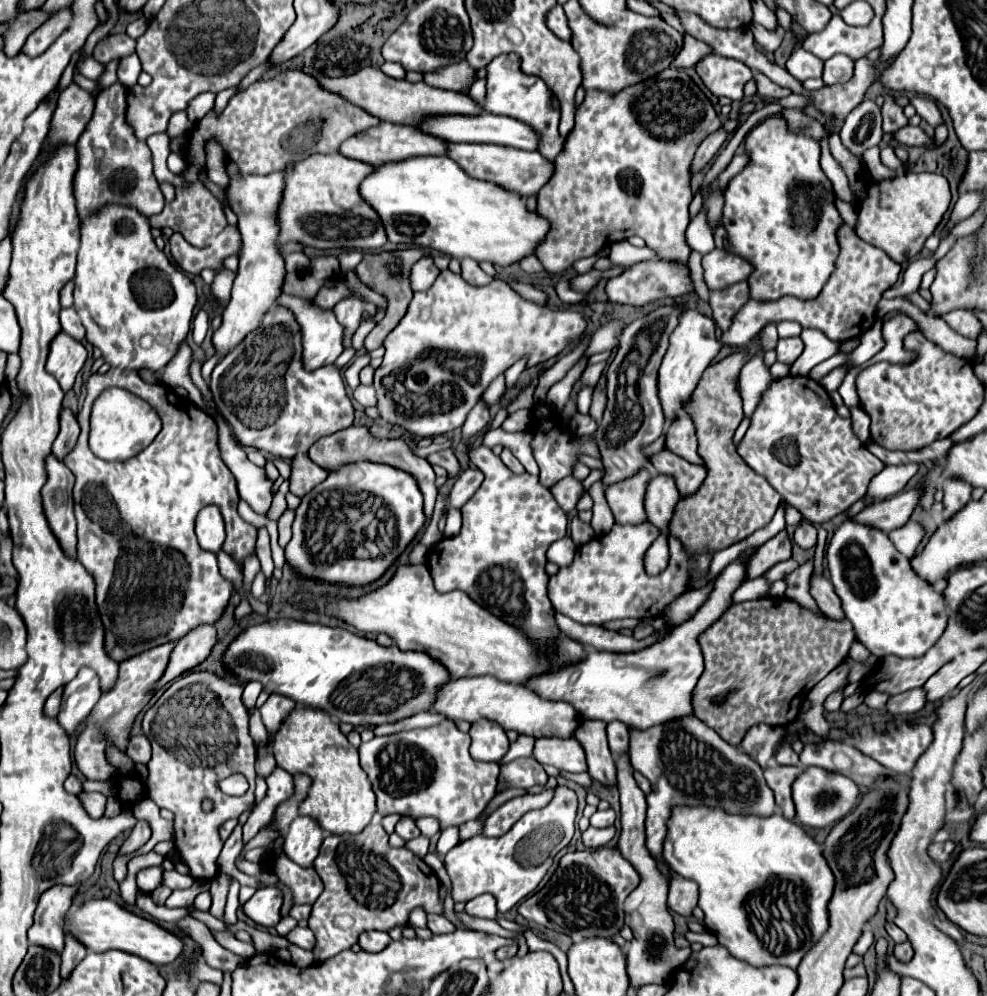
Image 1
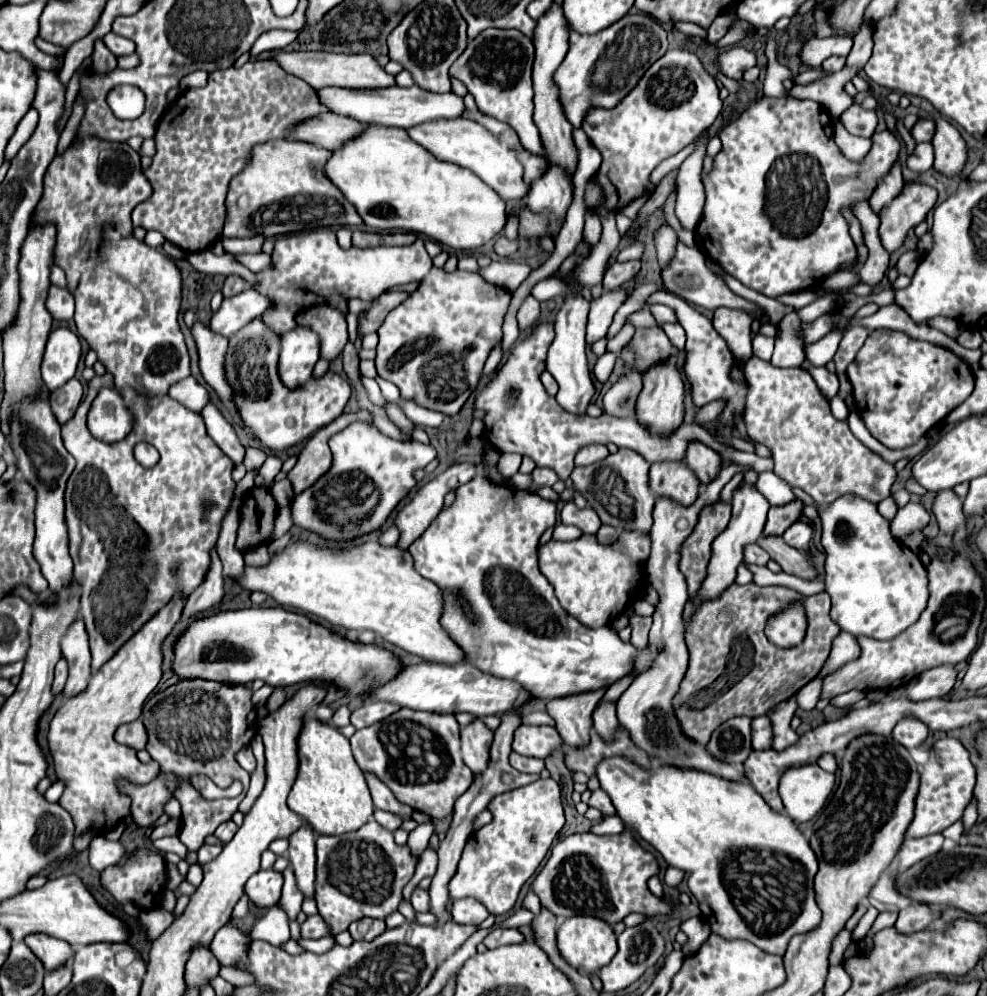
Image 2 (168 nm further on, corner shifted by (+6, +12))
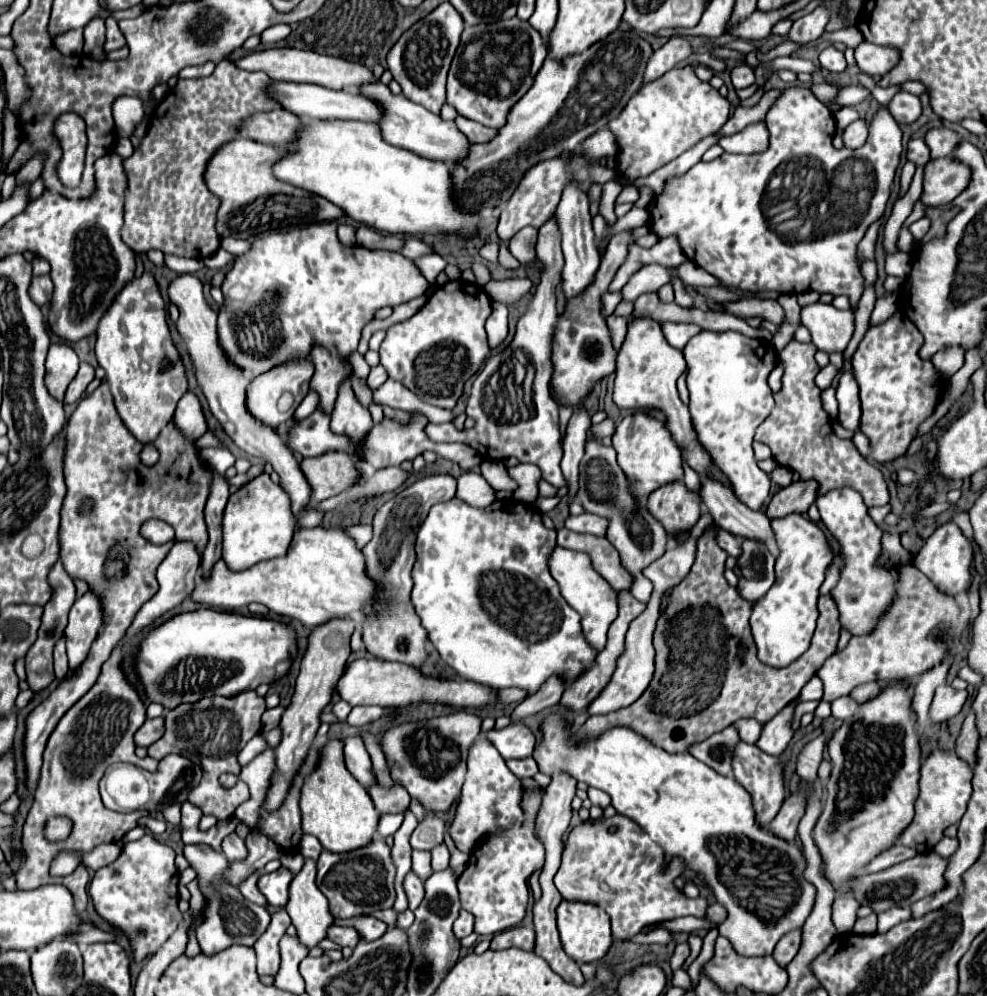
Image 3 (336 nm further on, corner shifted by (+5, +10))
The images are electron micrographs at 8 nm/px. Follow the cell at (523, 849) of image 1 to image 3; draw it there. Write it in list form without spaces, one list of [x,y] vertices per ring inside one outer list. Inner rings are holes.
[[[524,788],[520,800],[524,820],[520,828],[504,830],[502,834],[500,832],[490,834],[486,840],[482,840],[470,854],[466,870],[458,878],[460,904],[464,910],[476,916],[474,930],[480,936],[492,936],[502,930],[514,928],[526,914],[526,902],[528,902],[526,880],[530,878],[532,872],[544,866],[546,858],[546,850],[536,836],[536,818],[542,806],[542,798],[544,798],[542,788]]]

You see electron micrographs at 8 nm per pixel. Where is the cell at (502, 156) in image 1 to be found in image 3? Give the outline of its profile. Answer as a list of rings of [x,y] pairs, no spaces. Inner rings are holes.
[[[378,82],[378,86],[362,86],[362,90],[358,90],[358,92],[378,98],[378,102],[386,102],[386,122],[380,122],[380,126],[382,126],[382,134],[386,134],[386,140],[390,144],[410,150],[428,160],[446,162],[450,166],[458,166],[460,162],[464,162],[468,158],[472,142],[458,130],[458,126],[452,120],[444,120],[438,114],[432,114],[430,110],[410,102],[402,94],[394,96],[388,90],[388,86],[384,86],[382,82]]]

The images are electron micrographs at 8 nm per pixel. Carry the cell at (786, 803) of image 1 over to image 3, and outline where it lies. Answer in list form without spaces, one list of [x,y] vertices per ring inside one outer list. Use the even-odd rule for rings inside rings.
[[[738,742],[732,768],[734,768],[736,780],[750,792],[760,824],[764,824],[764,826],[770,824],[776,818],[776,814],[780,812],[780,806],[782,806],[784,798],[786,798],[786,780],[784,780],[784,764],[782,764],[782,760],[778,756],[770,756],[770,754],[758,750],[752,744]]]

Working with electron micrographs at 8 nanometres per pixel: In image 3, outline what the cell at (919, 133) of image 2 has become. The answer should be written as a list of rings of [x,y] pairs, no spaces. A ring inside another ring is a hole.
[[[932,128],[926,132],[924,142],[930,148],[930,158],[946,158],[948,154],[952,154],[954,146],[958,144],[958,136],[956,132],[948,130],[948,128]]]

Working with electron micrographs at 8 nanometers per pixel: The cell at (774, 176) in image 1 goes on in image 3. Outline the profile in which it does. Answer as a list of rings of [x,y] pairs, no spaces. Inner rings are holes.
[[[792,86],[786,88],[782,98],[778,98],[772,108],[766,114],[764,120],[768,134],[770,134],[770,144],[764,152],[756,152],[756,154],[728,154],[724,152],[720,158],[712,160],[712,162],[698,162],[696,166],[692,166],[684,176],[674,178],[666,184],[664,194],[654,196],[652,204],[650,204],[650,228],[658,234],[658,236],[670,236],[676,234],[680,240],[680,246],[684,250],[684,254],[698,266],[702,266],[706,272],[710,272],[712,276],[716,276],[718,280],[722,280],[726,286],[736,286],[740,290],[750,290],[750,292],[762,292],[762,290],[774,290],[778,294],[802,294],[806,290],[814,290],[814,292],[828,292],[832,296],[848,296],[850,298],[850,306],[852,310],[858,308],[858,302],[862,298],[862,290],[864,290],[864,276],[860,272],[860,260],[856,256],[856,248],[858,242],[862,240],[866,228],[878,218],[882,216],[886,202],[890,198],[892,192],[892,184],[894,180],[894,172],[898,168],[900,162],[900,154],[902,154],[902,132],[896,124],[896,120],[890,116],[890,112],[886,108],[880,108],[870,124],[870,136],[866,140],[866,144],[858,150],[850,150],[850,148],[842,148],[836,150],[832,146],[832,136],[834,136],[834,114],[830,114],[830,110],[826,110],[826,106],[822,106],[822,102],[818,102],[814,98],[814,94],[810,94],[810,90],[806,90],[806,86]],[[832,212],[844,212],[844,226],[836,226],[836,222],[832,220]]]

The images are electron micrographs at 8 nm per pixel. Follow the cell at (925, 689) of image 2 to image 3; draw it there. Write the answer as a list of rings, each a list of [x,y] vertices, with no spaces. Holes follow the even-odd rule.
[[[942,684],[936,688],[932,706],[930,706],[930,720],[932,722],[942,722],[952,716],[956,716],[966,700],[968,692],[966,690],[956,690],[950,684]]]

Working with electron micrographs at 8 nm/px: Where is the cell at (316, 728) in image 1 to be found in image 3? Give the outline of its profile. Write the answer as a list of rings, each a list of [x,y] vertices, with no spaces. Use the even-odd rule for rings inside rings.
[[[328,740],[320,746],[318,762],[304,778],[304,786],[300,790],[300,814],[302,830],[316,836],[330,852],[350,852],[372,840],[380,814],[376,812],[366,788],[348,772],[340,740]]]

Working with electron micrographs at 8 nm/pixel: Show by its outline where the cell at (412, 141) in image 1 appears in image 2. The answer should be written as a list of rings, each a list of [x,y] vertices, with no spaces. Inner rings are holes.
[[[321,112],[321,116],[313,116],[313,120],[305,120],[305,124],[299,124],[297,130],[289,132],[289,138],[315,144],[317,148],[335,150],[353,136],[359,136],[363,128],[365,126],[357,120],[335,116],[331,112]]]

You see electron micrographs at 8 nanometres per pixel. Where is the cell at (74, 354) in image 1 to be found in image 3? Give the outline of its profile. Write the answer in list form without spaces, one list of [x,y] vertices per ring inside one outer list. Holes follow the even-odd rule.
[[[52,344],[46,358],[46,388],[48,392],[62,400],[64,392],[78,372],[78,354],[68,344]]]

